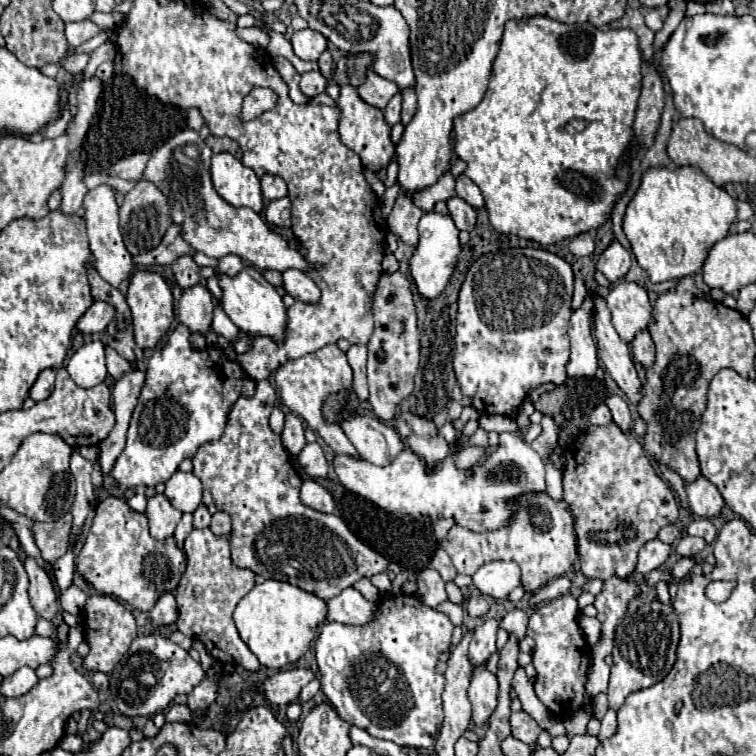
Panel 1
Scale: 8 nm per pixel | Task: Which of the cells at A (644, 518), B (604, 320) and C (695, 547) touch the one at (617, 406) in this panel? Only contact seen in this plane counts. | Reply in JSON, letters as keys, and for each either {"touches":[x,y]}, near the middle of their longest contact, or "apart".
{"A":{"touches":[620,427]},"B":{"touches":[625,399]},"C":"apart"}

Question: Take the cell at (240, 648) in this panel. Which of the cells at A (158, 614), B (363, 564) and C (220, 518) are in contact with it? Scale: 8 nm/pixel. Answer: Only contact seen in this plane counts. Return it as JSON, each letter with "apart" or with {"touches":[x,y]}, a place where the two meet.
{"A":{"touches":[177,609]},"B":{"touches":[236,563]},"C":{"touches":[217,534]}}

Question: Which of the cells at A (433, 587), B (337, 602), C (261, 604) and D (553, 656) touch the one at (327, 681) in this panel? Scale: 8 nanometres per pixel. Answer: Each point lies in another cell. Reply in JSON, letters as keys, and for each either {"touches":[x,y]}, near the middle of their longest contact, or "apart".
{"A":{"touches":[423,602]},"B":{"touches":[358,625]},"C":{"touches":[317,634]},"D":"apart"}

